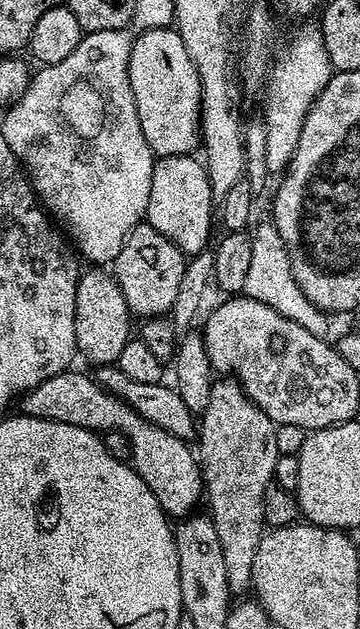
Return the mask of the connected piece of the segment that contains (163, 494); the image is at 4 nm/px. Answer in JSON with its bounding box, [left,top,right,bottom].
[21,368,205,520]

